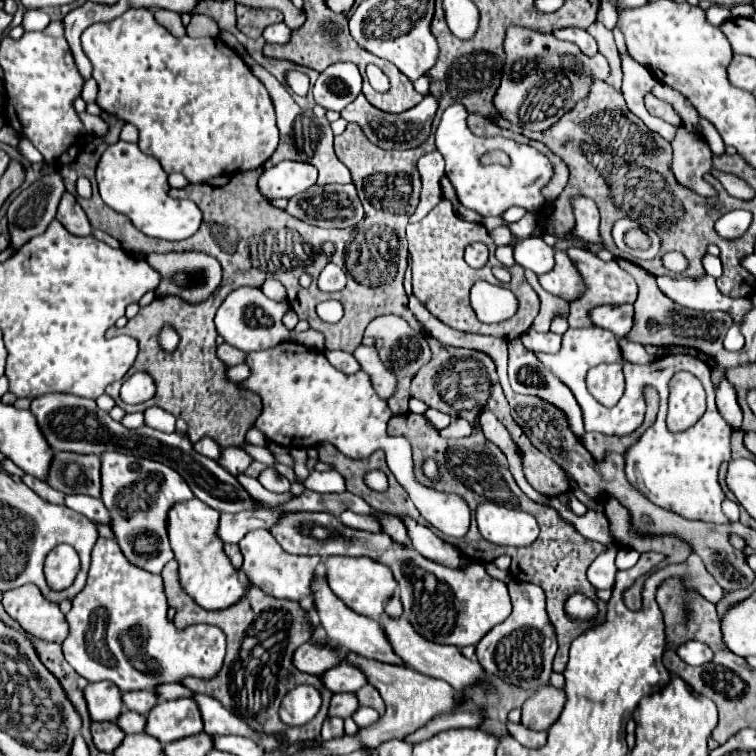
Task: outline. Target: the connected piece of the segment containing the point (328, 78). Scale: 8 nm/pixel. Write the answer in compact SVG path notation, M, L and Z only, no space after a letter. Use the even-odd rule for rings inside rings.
M335 62L327 70L323 70L313 86L313 98L325 110L343 110L349 102L353 102L361 92L361 74L353 62Z

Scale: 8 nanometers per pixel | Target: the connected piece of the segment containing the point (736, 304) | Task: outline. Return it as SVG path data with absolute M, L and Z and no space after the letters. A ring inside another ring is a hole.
M705 275L701 279L669 278L657 276L657 286L663 294L675 300L681 306L697 308L697 310L727 310L733 316L734 324L724 338L724 347L729 351L736 351L736 336L738 336L738 350L744 346L744 337L738 333L743 314L753 308L749 298L731 298L723 295L717 288L716 279Z

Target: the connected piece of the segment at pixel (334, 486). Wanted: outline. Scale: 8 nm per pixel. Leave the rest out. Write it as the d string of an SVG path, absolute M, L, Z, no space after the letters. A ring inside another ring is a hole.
M311 472L309 478L305 480L305 488L307 490L315 490L315 492L343 492L345 488L345 478L337 472Z

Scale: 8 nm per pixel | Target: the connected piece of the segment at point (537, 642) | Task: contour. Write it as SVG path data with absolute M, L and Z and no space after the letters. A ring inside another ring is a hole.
M509 582L509 596L513 602L511 616L489 630L481 642L477 644L477 660L479 664L493 676L517 684L521 688L541 688L549 682L551 662L557 652L555 628L549 622L545 610L545 594L539 586L527 582Z

